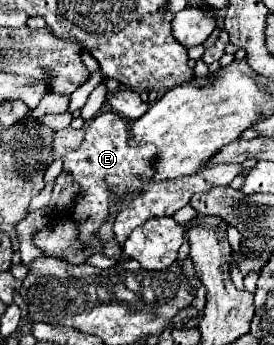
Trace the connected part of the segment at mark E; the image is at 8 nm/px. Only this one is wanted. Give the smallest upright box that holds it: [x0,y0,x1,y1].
[33,113,243,265]

